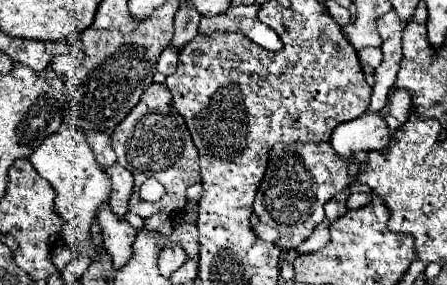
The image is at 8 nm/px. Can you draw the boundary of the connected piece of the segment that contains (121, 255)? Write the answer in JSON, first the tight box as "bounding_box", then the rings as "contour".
{"bounding_box":[96,201,137,269],"contour":[[[109,201],[101,203],[101,208],[96,217],[103,233],[103,247],[113,257],[113,267],[119,269],[131,257],[131,245],[135,241],[137,229],[131,227],[125,219],[117,219],[113,211],[109,211]]]}

